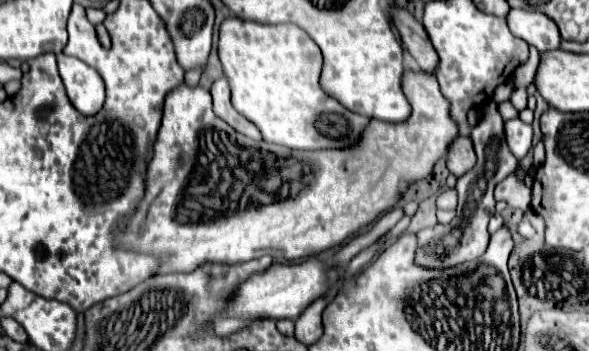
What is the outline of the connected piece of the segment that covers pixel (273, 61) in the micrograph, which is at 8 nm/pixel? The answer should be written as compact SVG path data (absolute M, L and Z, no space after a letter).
M228 18L220 26L218 54L232 88L232 106L252 124L256 124L266 142L282 144L292 150L344 150L356 146L364 128L370 124L370 118L346 110L336 98L322 90L322 52L316 42L294 24L268 26L250 20Z

